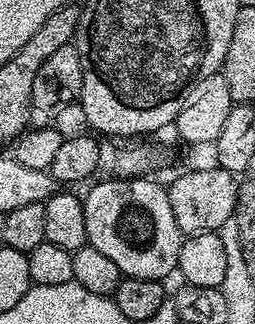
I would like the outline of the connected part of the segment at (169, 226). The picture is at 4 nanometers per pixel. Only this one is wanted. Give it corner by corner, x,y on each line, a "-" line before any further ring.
146,176
111,178
111,182
95,181
95,186
82,198
87,243
100,248
125,277
166,280
178,269
184,237
176,224
176,216
172,216
167,187
149,182
151,179

